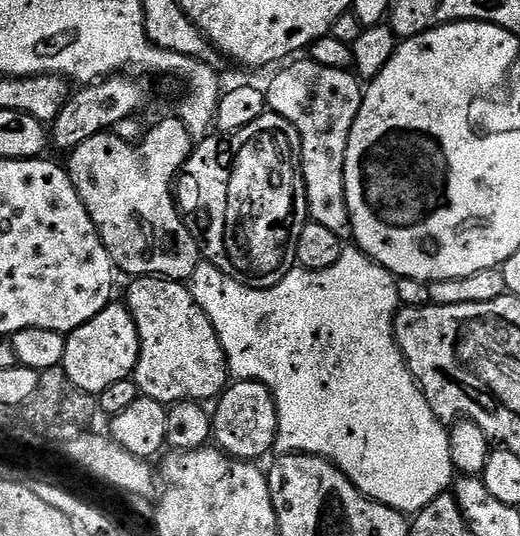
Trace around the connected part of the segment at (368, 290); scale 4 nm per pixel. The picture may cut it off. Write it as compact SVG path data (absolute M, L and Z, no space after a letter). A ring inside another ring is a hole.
M346 248L343 249L340 260L336 260L336 264L332 264L332 268L323 270L295 268L288 272L288 276L284 276L284 280L280 280L280 284L267 290L261 290L260 288L248 288L244 284L240 284L240 280L232 280L232 276L220 272L220 268L202 260L199 261L196 272L190 274L188 285L196 304L200 304L200 308L208 316L212 328L216 328L216 336L220 340L220 348L224 348L226 369L231 379L240 382L259 382L271 388L279 388L278 386L282 386L286 382L284 397L290 402L290 430L294 430L294 442L280 442L276 439L273 449L279 455L315 454L326 458L333 466L340 468L340 472L344 472L344 476L348 476L348 480L352 480L352 484L364 497L384 504L393 510L398 510L407 516L419 514L425 506L432 504L432 500L436 500L436 496L445 494L451 489L456 478L456 471L452 464L452 452L448 452L450 436L443 419L438 418L436 412L432 412L428 400L418 386L418 381L414 379L404 360L402 349L398 347L398 341L394 339L394 315L400 309L398 283L394 275L384 269L379 262L369 258L362 250ZM282 306L286 306L286 326L278 319L282 314Z

